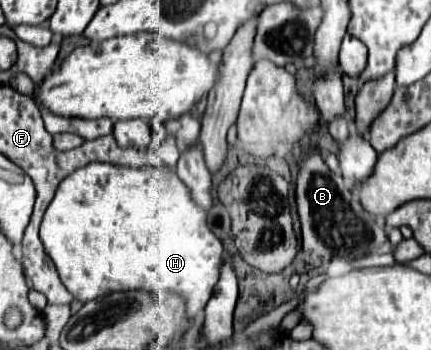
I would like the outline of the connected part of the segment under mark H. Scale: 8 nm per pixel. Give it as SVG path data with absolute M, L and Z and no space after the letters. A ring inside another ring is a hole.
M88 163L68 175L56 189L52 203L40 225L40 239L44 253L56 265L64 287L82 303L92 301L110 291L170 289L184 295L188 301L188 315L196 319L208 303L218 281L222 243L206 225L206 213L200 213L188 197L186 185L174 171L154 167L124 167L114 163Z

